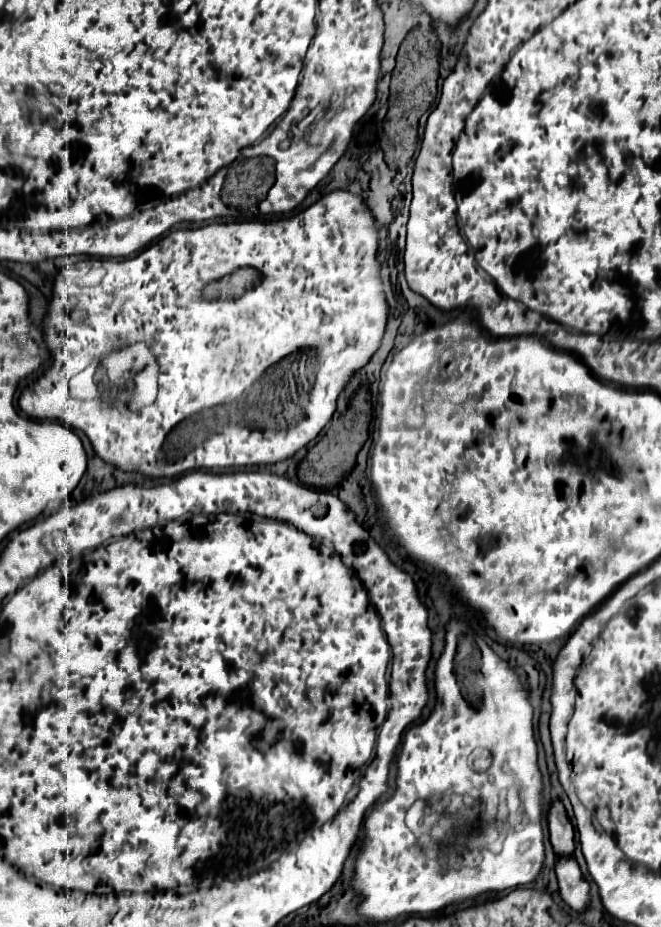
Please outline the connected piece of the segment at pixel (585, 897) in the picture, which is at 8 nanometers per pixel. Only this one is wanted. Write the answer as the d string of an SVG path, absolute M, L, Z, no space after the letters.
M559 857L555 871L563 901L571 909L581 911L589 903L589 883L583 879L579 863L575 861L575 857Z

